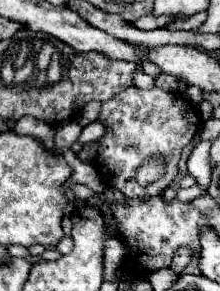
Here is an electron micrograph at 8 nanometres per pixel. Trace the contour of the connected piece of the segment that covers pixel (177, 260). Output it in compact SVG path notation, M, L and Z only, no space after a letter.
M180 247L180 249L174 253L174 259L172 259L170 269L172 269L176 275L180 275L180 273L184 271L184 267L192 261L192 257L194 257L194 251L192 251L192 249Z

